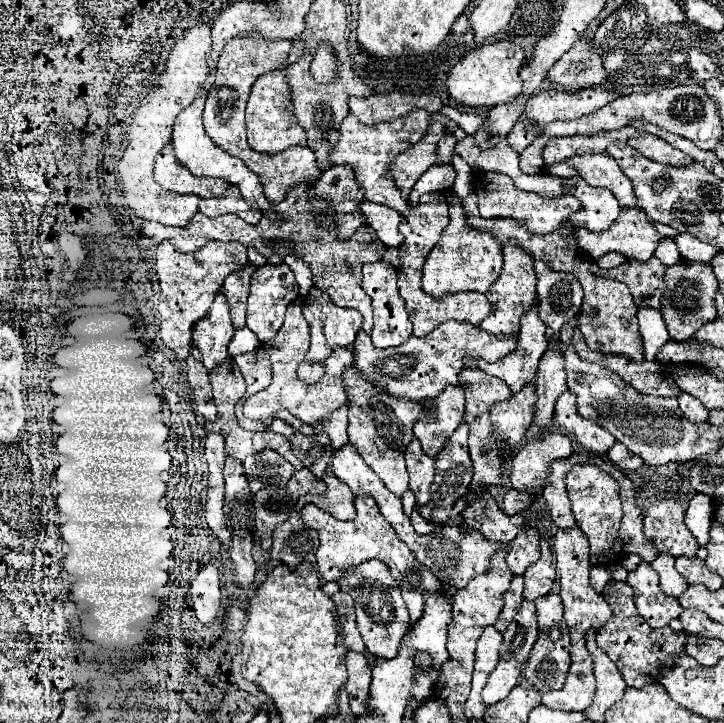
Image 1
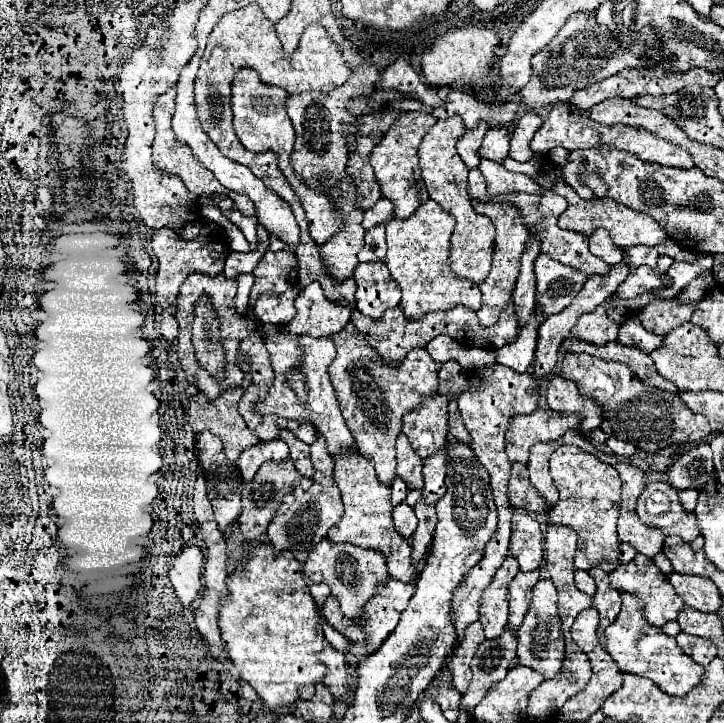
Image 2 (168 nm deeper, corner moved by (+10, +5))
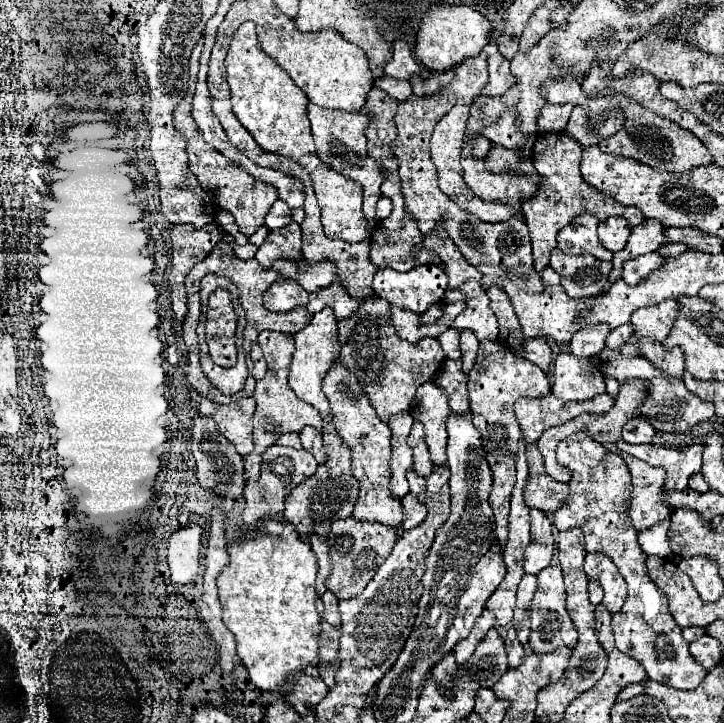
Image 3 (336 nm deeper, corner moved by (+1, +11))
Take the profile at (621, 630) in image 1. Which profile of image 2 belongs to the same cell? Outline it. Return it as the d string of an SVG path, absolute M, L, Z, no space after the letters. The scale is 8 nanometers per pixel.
M590 568L588 574L596 580L596 588L598 588L592 598L592 608L596 608L600 614L600 632L602 632L608 624L612 624L616 620L622 600L620 600L620 592L616 588L612 588L608 574L604 570Z

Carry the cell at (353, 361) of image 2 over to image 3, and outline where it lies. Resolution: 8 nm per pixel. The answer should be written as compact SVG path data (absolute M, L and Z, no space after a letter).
M383 298L361 302L359 310L351 318L341 320L337 340L341 346L337 362L341 362L349 372L357 376L377 416L387 424L393 416L409 412L417 386L431 382L439 370L441 360L445 358L437 338L423 338L417 344L401 340L391 326L389 304Z

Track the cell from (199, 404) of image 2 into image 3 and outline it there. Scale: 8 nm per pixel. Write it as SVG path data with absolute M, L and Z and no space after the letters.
M239 398L227 406L201 406L203 412L209 412L219 426L219 432L235 446L241 456L247 456L253 450L253 412L255 412L255 398Z

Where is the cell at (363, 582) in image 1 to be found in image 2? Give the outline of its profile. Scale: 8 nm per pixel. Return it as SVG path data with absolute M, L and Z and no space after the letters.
M324 538L310 552L304 564L304 576L314 584L328 584L330 596L338 600L344 616L358 620L362 618L364 604L372 598L376 584L386 582L388 568L386 568L386 558L380 550L366 550L348 542L330 542L328 538Z

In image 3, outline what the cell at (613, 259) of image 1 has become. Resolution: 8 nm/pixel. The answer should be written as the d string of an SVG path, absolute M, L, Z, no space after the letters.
M607 218L599 224L597 234L599 234L599 242L607 250L619 252L625 248L631 230L627 230L627 222L623 218Z

